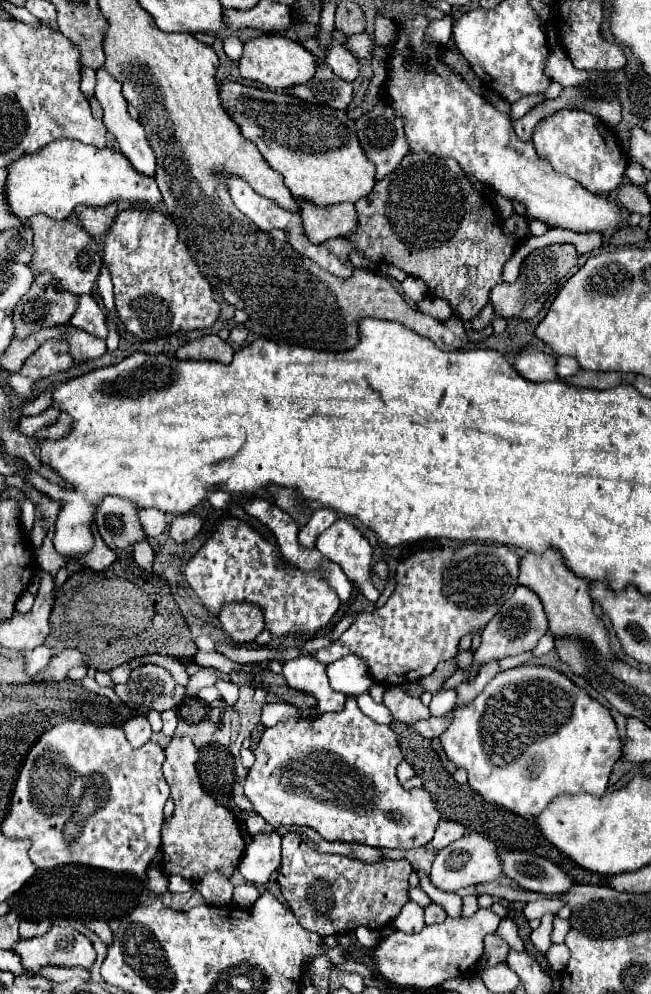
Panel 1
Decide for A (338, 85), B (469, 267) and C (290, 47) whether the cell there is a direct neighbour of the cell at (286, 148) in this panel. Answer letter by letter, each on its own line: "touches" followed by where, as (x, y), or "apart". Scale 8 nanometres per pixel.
A: touches (316, 104)
B: touches (368, 194)
C: touches (278, 90)

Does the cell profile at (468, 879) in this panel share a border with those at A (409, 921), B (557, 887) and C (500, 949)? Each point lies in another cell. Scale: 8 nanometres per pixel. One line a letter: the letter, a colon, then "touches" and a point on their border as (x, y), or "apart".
A: apart
B: touches (502, 863)
C: apart

